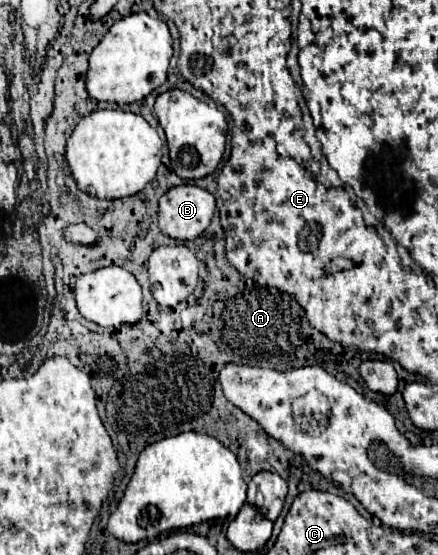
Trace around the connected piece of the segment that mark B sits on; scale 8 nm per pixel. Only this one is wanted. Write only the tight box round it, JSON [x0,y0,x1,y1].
[160,185,216,241]

